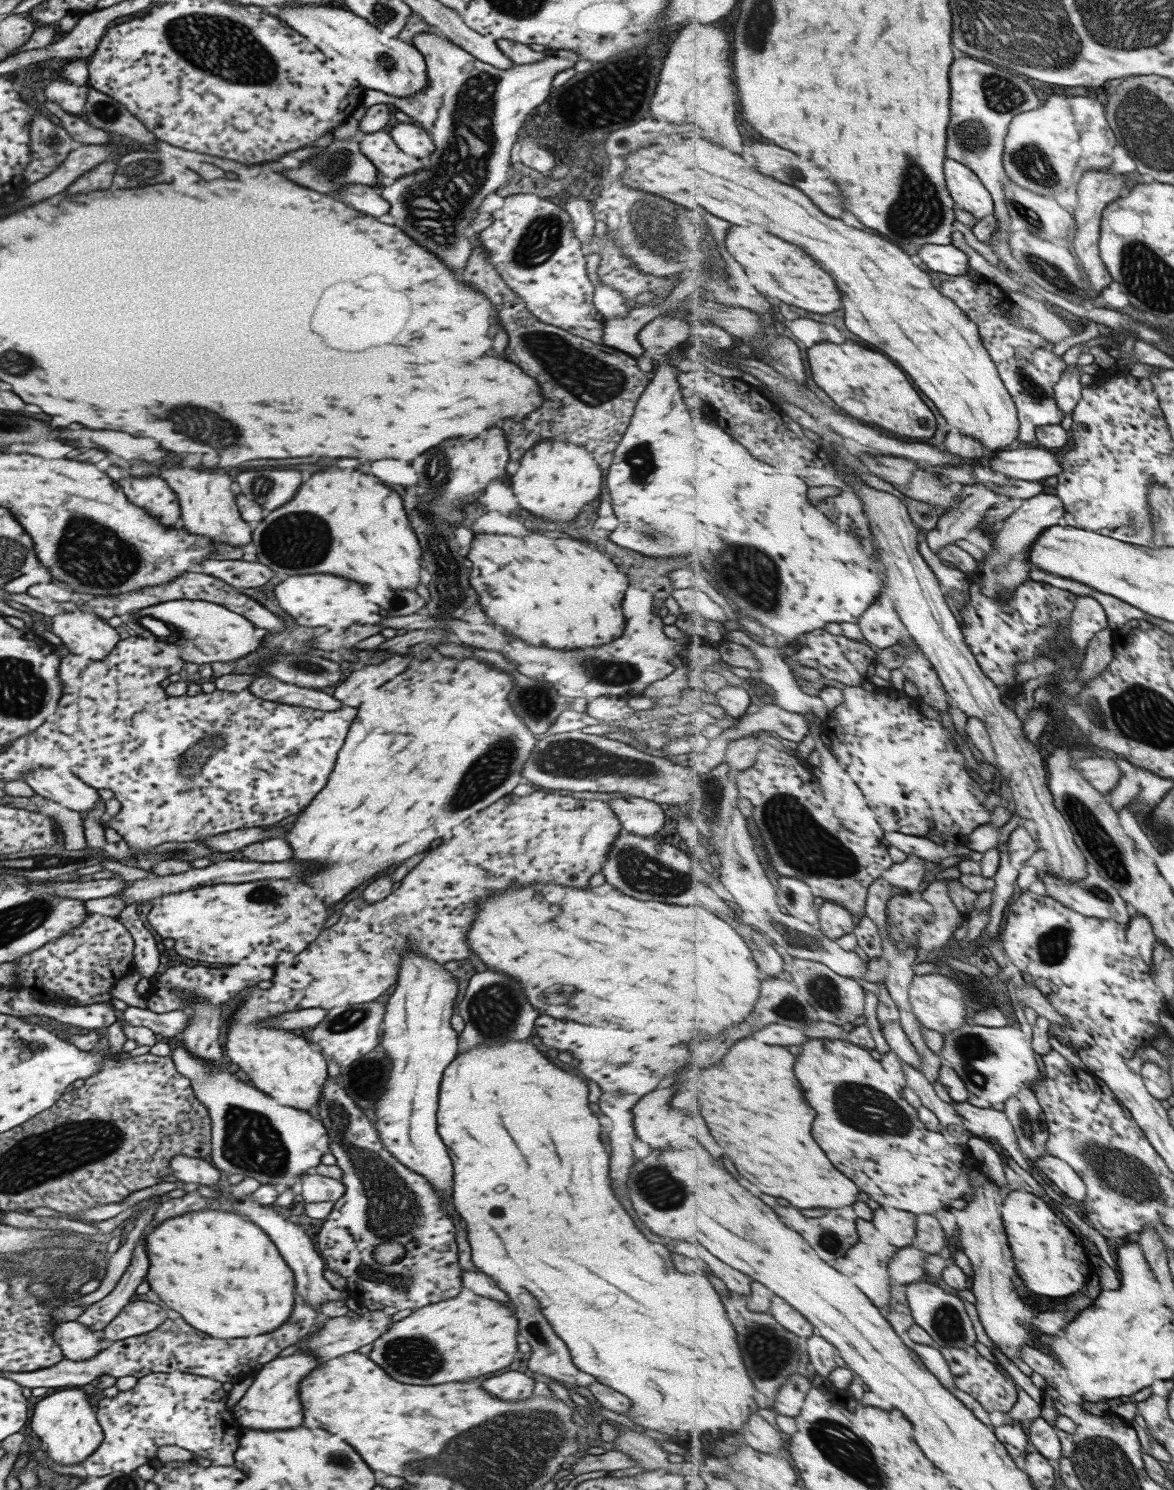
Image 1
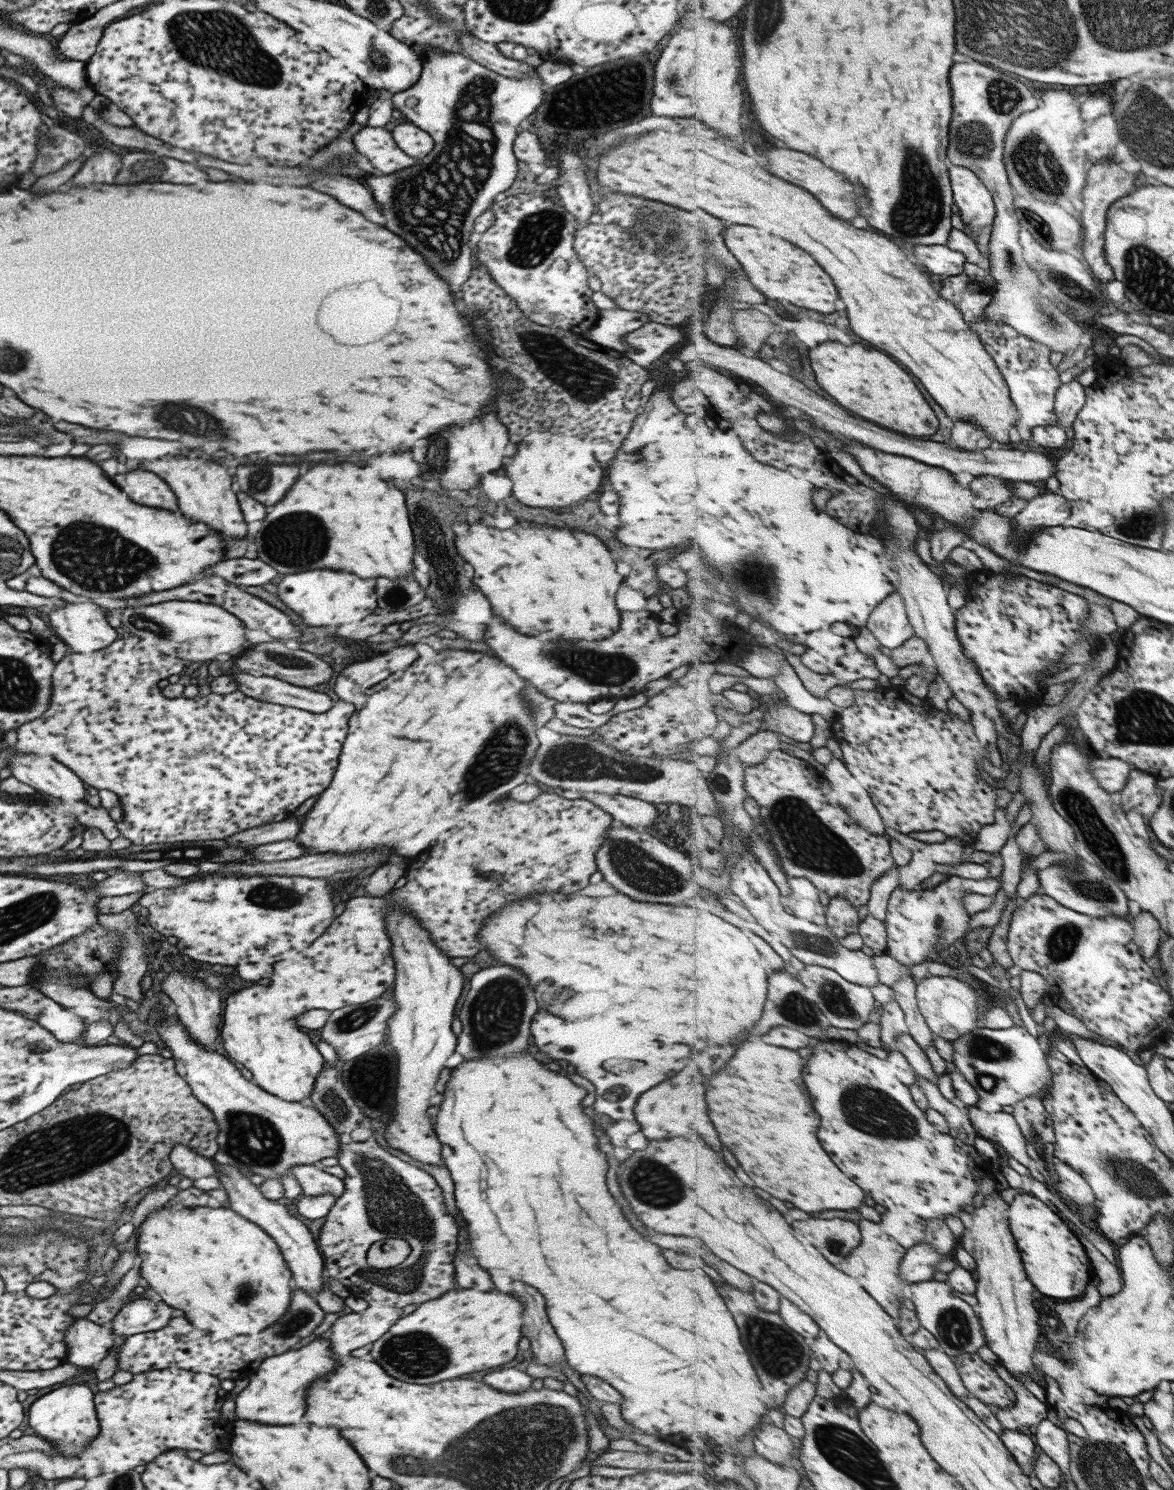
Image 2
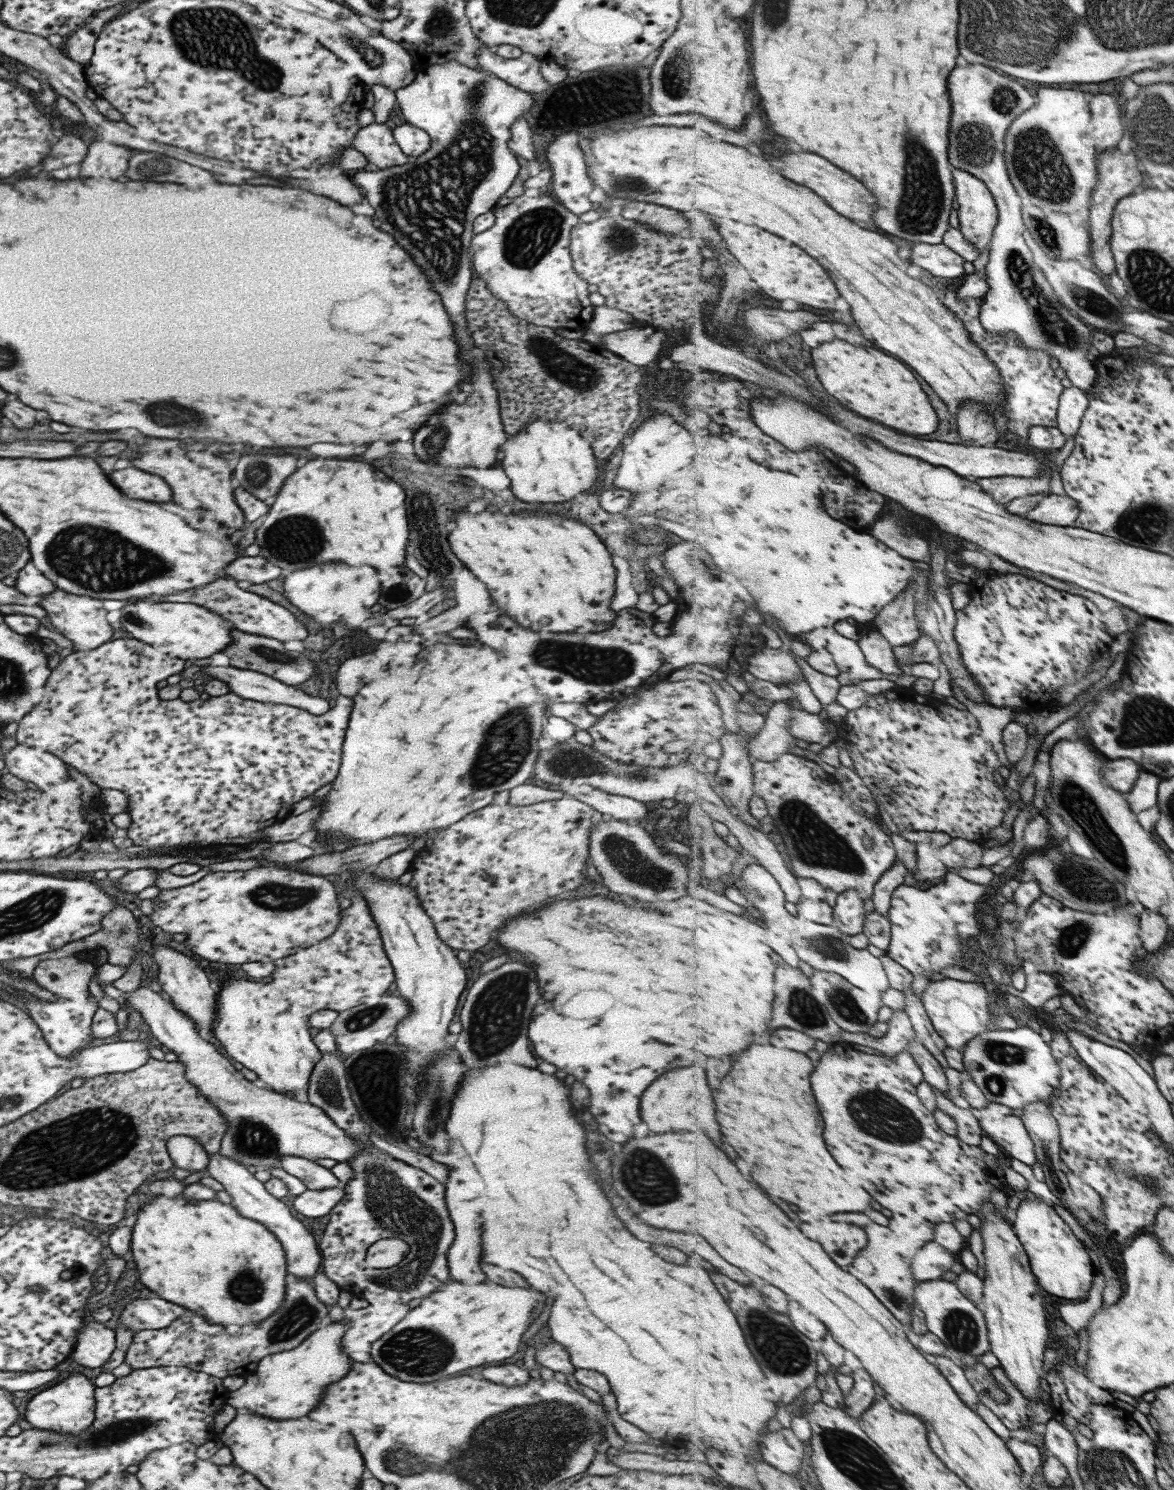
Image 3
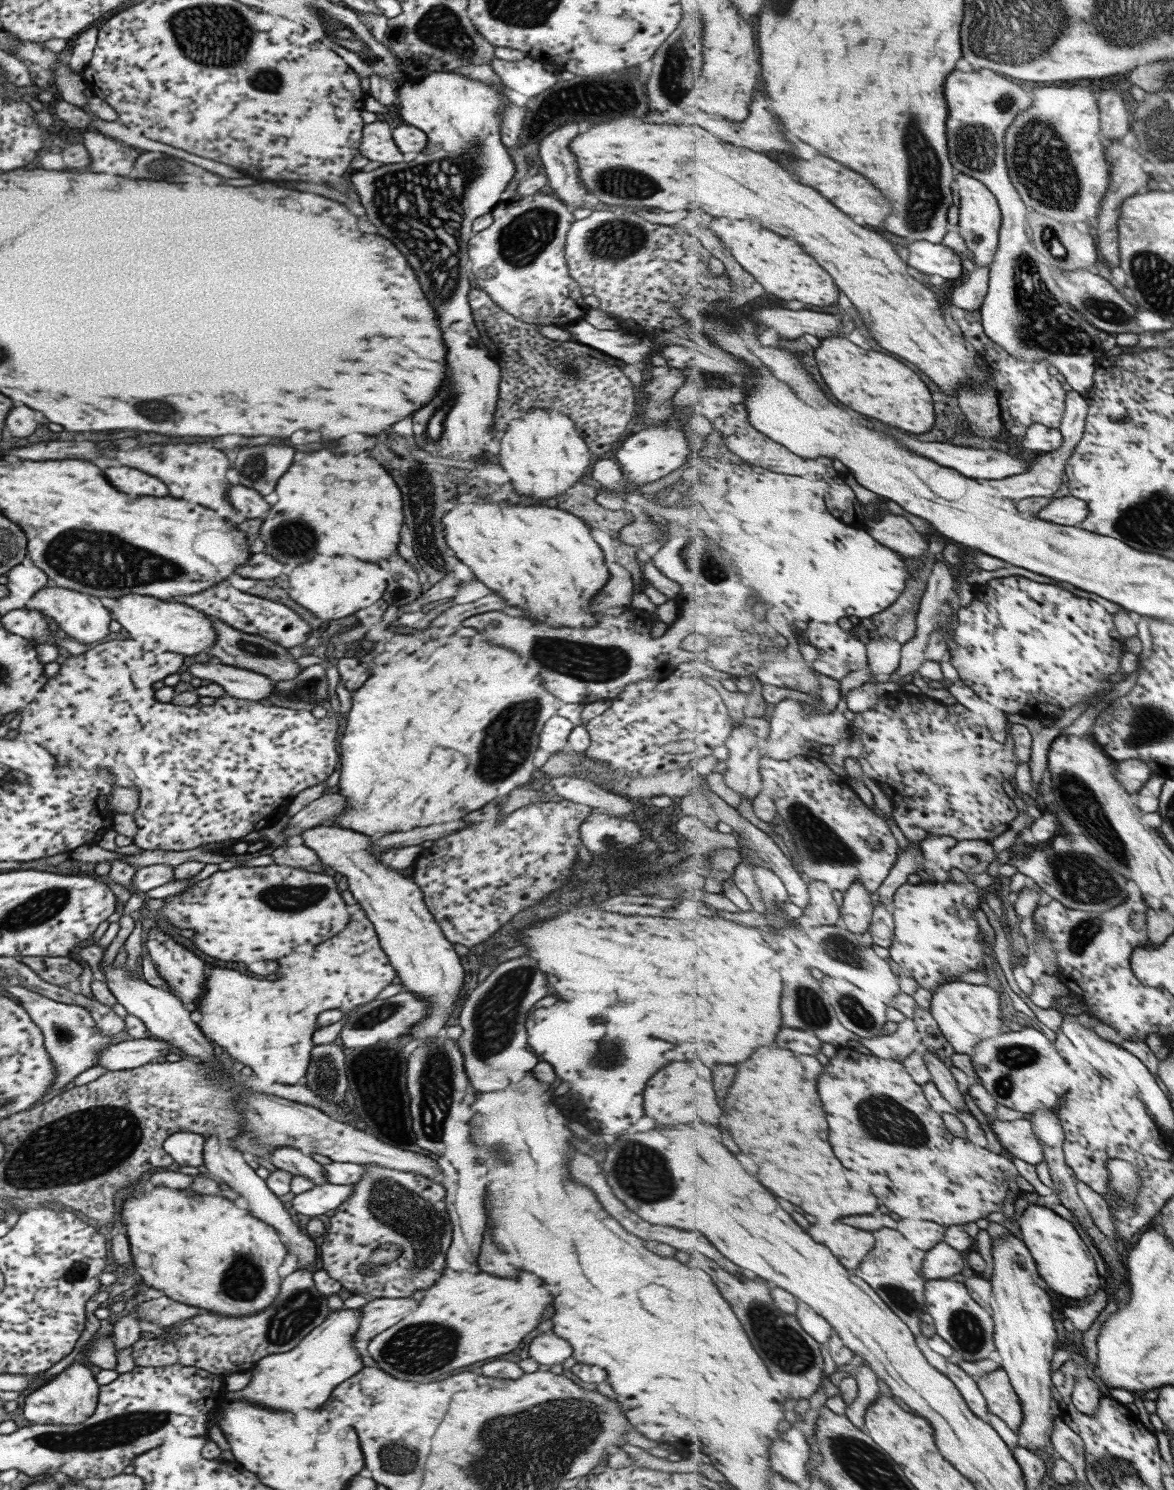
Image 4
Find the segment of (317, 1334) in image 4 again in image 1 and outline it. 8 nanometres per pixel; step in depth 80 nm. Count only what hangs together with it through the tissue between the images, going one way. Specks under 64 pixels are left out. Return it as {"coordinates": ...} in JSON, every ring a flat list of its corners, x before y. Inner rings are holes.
{"coordinates":[[297,1351,289,1356,275,1357,269,1362,259,1366,259,1372,252,1377,251,1385,231,1408,235,1421,241,1429,287,1430,301,1424,301,1404,297,1396,299,1382,314,1368,318,1367,321,1360,307,1351]]}

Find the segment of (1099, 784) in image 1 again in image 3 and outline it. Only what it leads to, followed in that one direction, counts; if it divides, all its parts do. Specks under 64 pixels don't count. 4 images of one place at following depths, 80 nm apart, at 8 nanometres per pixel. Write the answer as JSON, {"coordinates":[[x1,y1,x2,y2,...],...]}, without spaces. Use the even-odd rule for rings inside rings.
{"coordinates":[[1130,758,1107,760,1103,768,1108,783,1124,794,1135,788,1135,780,1139,780,1143,770,1138,761]]}

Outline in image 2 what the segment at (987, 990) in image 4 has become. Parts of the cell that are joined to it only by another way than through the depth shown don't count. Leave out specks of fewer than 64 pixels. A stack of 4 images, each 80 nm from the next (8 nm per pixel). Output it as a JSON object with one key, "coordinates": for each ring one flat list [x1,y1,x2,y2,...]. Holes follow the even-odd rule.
{"coordinates":[[931,976,919,981,916,993,919,1010,936,1035,953,1042,961,1035,969,1034,979,1027,978,1022,983,1017,979,1012,981,996,967,982,961,982,957,978]]}

